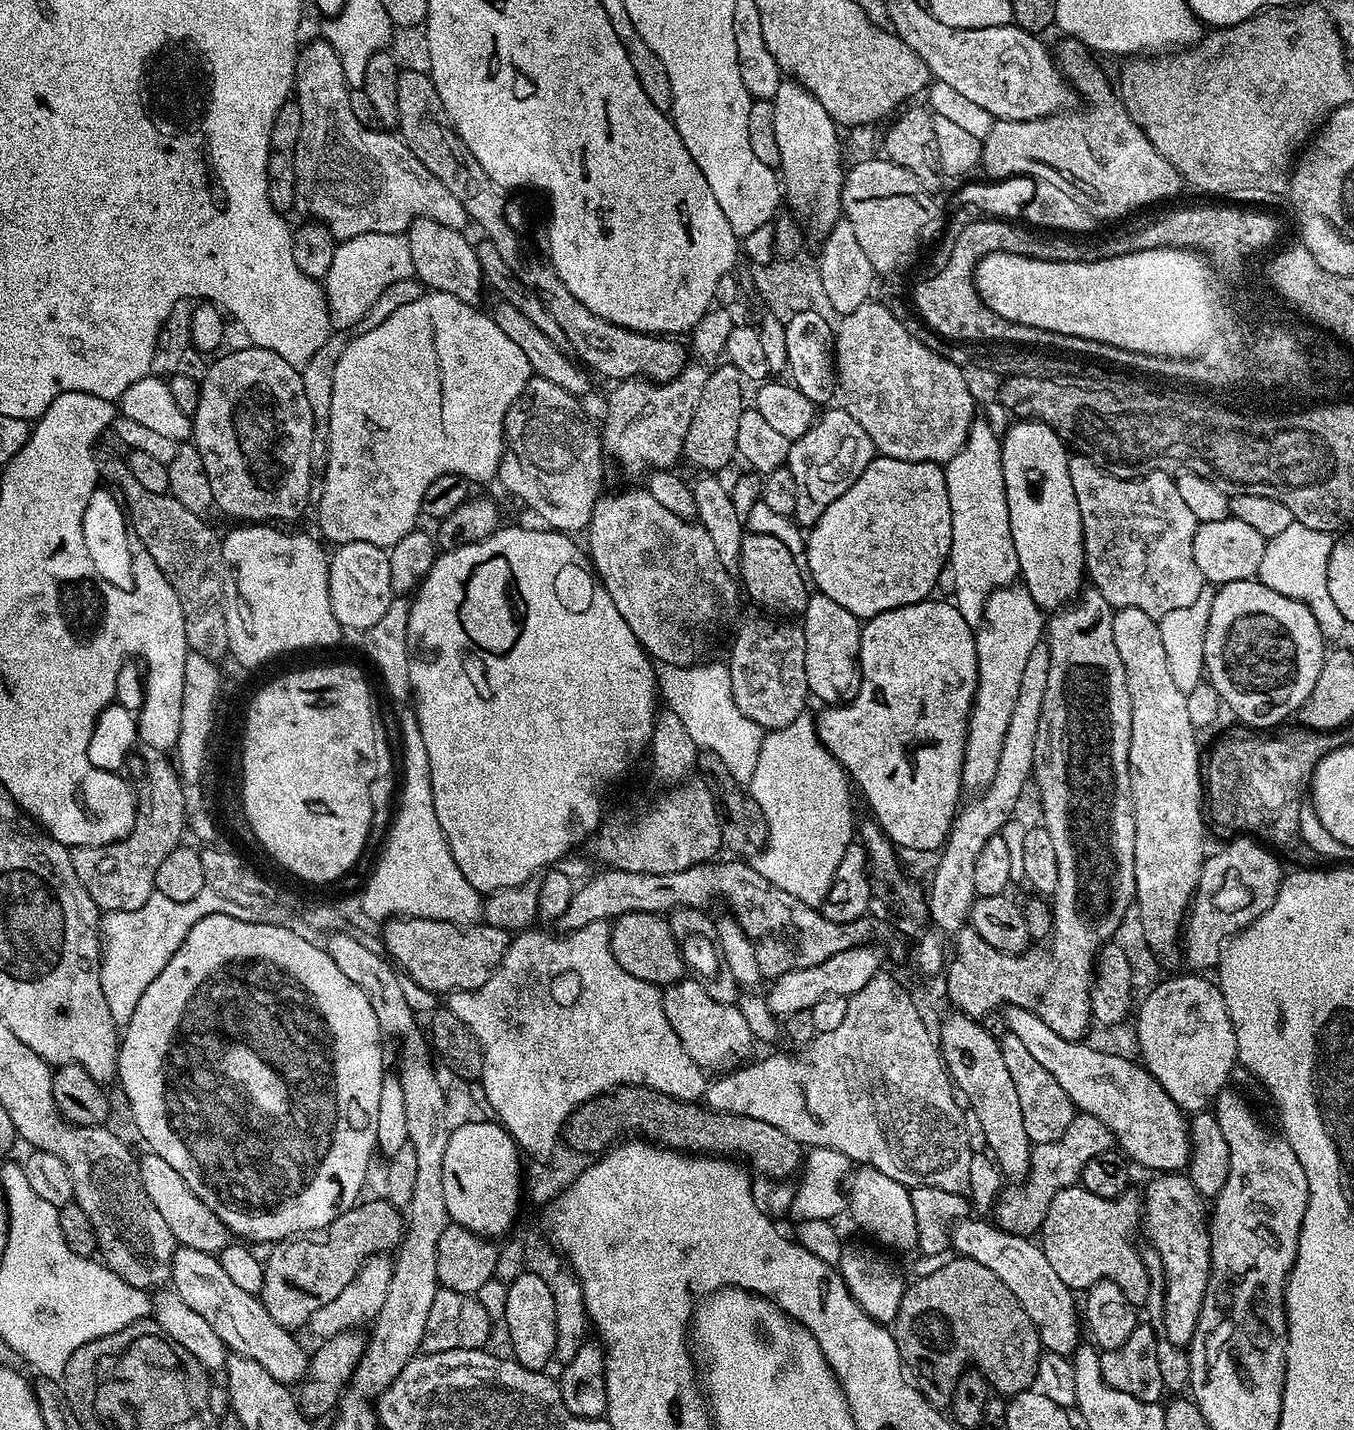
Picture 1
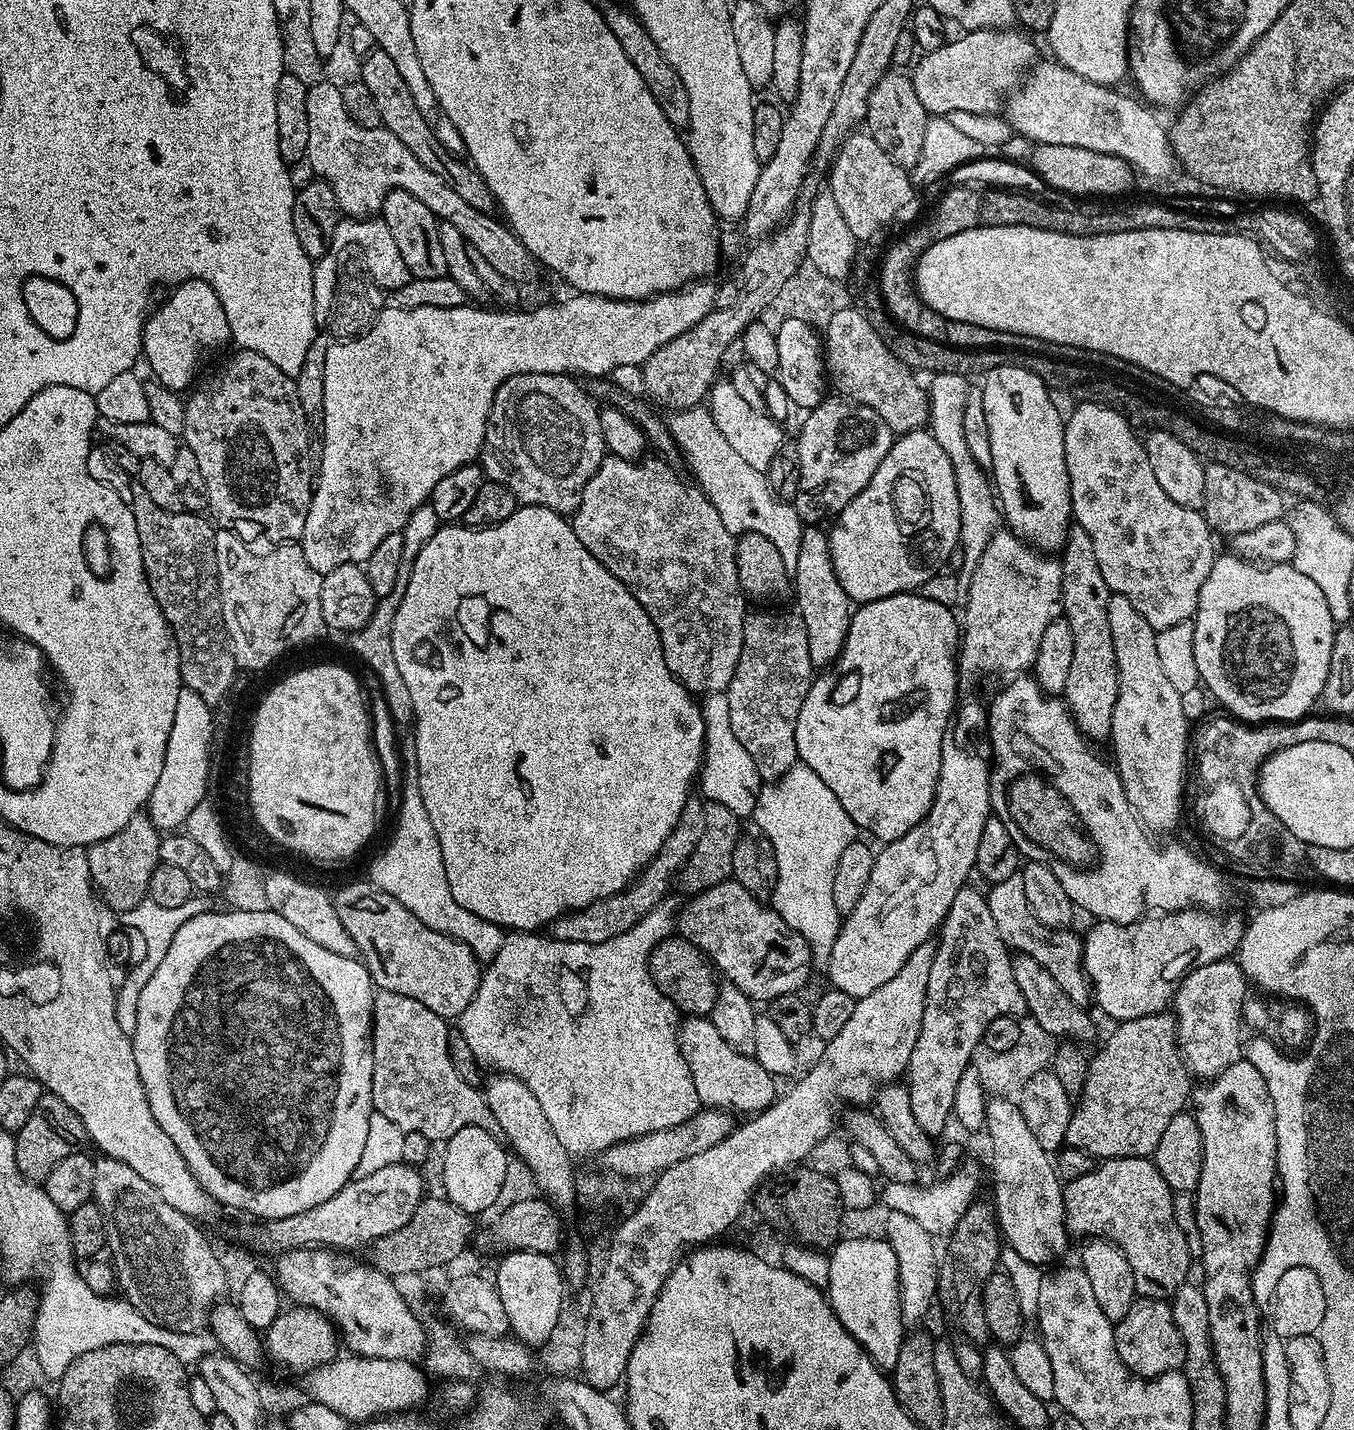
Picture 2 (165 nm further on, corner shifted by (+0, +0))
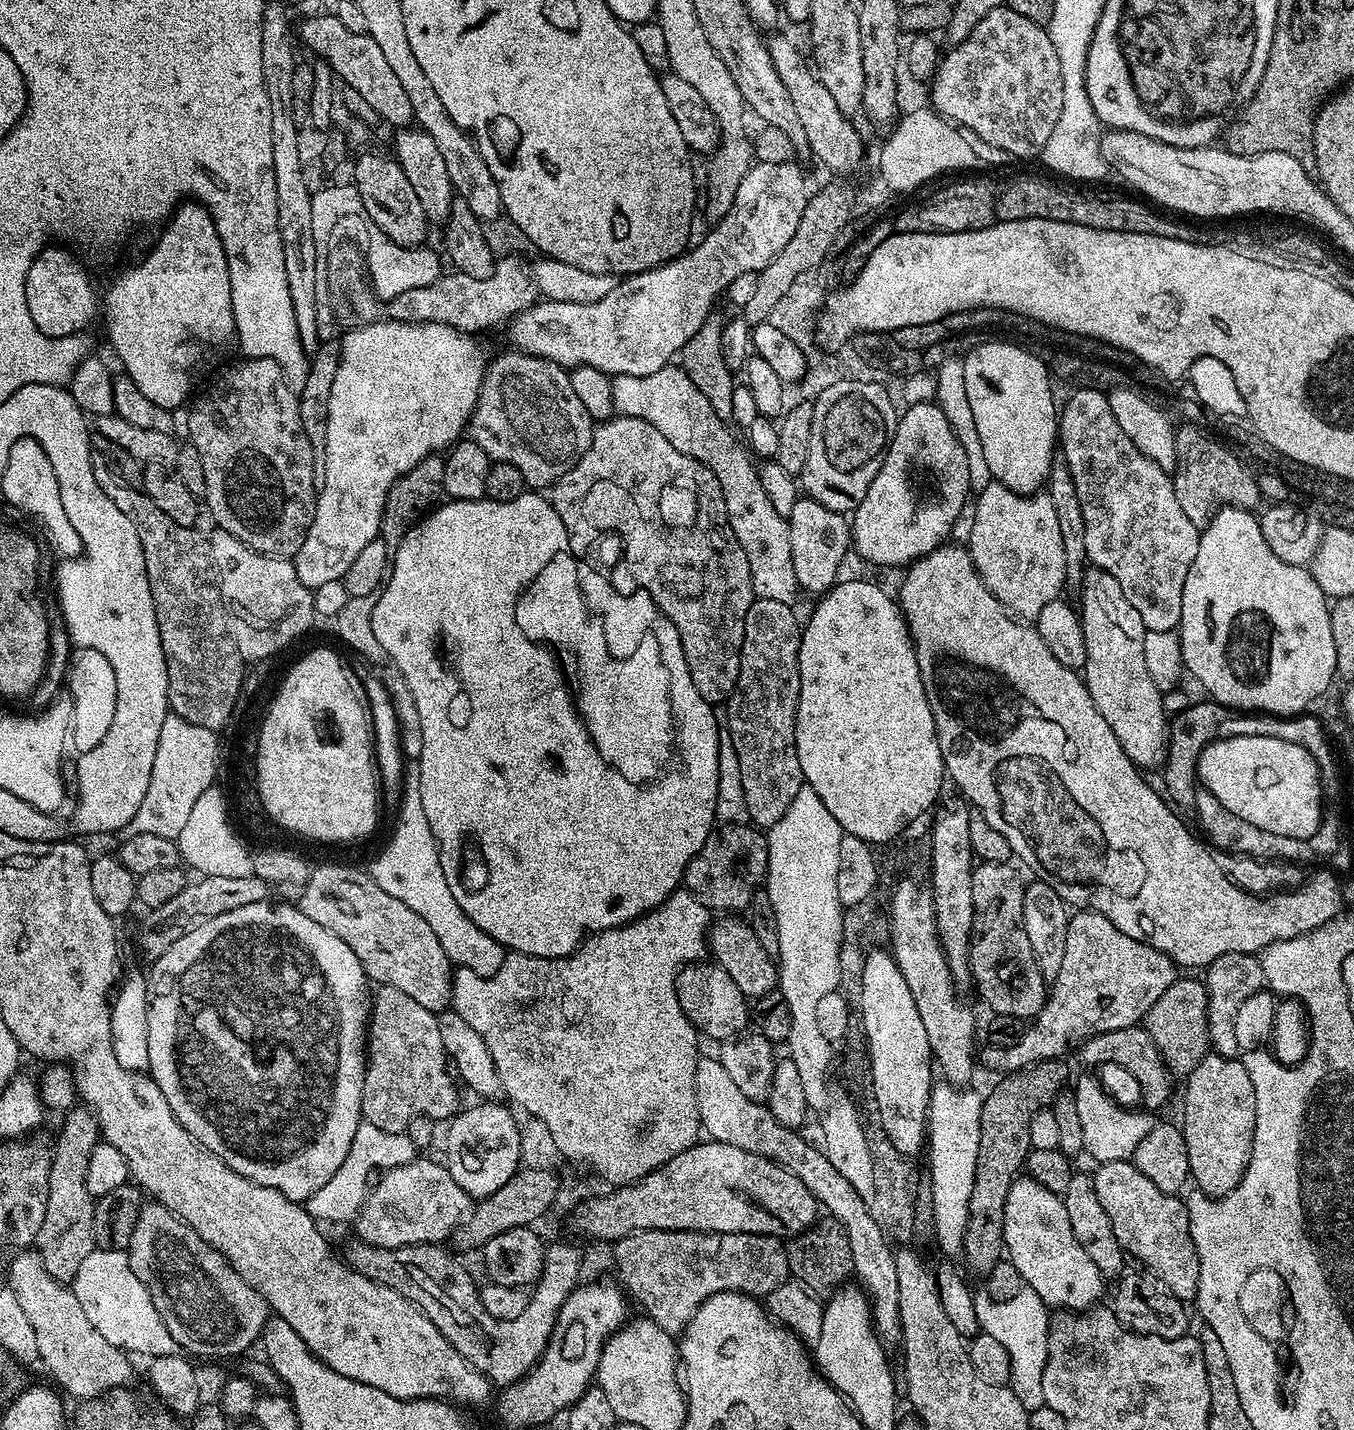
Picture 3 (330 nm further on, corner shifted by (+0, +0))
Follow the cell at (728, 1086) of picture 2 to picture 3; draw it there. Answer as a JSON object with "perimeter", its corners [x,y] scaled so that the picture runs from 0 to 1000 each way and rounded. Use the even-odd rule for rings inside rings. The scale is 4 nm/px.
{"perimeter":[[[531,741],[515,741],[513,762],[517,785],[519,791],[527,798],[538,799],[539,801],[554,805],[555,807],[563,808],[576,815],[578,819],[588,822],[592,829],[598,832],[603,843],[607,843],[608,847],[609,845],[612,847],[609,848],[622,857],[628,869],[629,888],[631,893],[635,894],[634,900],[641,904],[644,913],[644,926],[647,928],[650,938],[654,941],[664,941],[663,887],[660,885],[662,877],[657,865],[645,855],[642,840],[636,838],[634,832],[631,832],[631,829],[628,829],[625,824],[622,824],[622,821],[616,817],[616,813],[613,813],[605,802],[599,803],[591,795],[590,791],[578,787],[567,776],[566,771],[551,768],[551,765],[548,765],[548,762],[545,762],[545,759],[539,755],[539,751],[536,751],[536,745],[533,745]]]}

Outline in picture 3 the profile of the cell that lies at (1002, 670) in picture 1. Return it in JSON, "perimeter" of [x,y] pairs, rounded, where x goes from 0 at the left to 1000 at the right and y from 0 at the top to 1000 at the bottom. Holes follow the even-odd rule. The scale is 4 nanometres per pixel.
{"perimeter":[[[735,337],[723,344],[720,350],[721,359],[713,383],[721,401],[745,429],[756,435],[764,434],[773,421],[784,419],[783,413],[787,411],[787,385],[784,385],[784,371],[781,371],[778,351],[775,351],[773,343],[756,346]]]}

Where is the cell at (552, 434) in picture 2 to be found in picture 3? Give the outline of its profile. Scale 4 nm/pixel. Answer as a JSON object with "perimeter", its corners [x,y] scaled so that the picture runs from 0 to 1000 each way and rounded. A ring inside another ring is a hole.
{"perimeter":[[[374,245],[357,258],[347,305],[359,315],[361,322],[380,326],[391,342],[405,343],[433,317],[439,294],[424,276],[419,260],[413,255],[388,246]]]}

